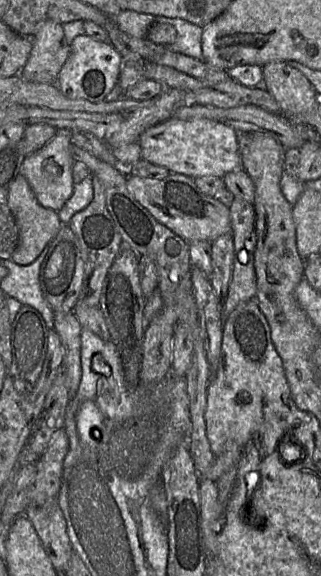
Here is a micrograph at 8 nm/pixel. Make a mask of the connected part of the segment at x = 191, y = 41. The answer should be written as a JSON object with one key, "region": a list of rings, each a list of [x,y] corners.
{"region":[[[154,16],[157,23],[173,25],[177,30],[174,43],[168,44],[170,50],[200,59],[202,58],[202,35],[204,28],[180,18]]]}

